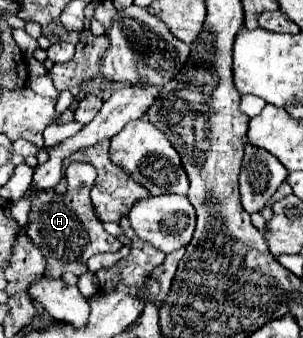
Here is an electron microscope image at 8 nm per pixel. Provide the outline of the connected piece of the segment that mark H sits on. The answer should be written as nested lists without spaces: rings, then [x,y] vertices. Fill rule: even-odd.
[[[72,162],[66,168],[68,190],[64,194],[56,194],[54,190],[32,190],[30,194],[30,220],[28,220],[28,236],[32,242],[44,250],[48,260],[48,278],[62,278],[64,272],[72,272],[82,276],[88,272],[88,258],[100,252],[118,252],[122,244],[118,238],[110,236],[102,222],[96,218],[90,190],[96,180],[96,168],[86,162]]]

